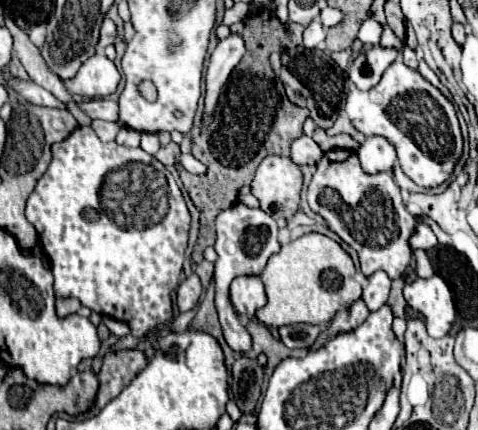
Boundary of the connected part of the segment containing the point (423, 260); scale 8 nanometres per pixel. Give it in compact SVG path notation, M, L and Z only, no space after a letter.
M416 251L414 255L416 255L416 261L418 261L416 273L418 273L420 277L432 277L432 275L434 275L434 269L432 269L432 263L430 263L428 255L426 255L424 251Z

